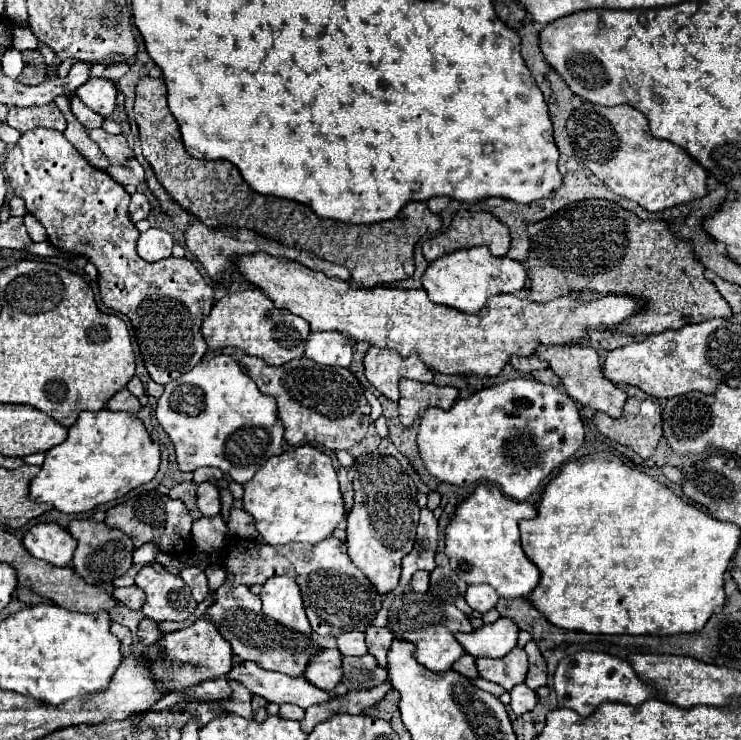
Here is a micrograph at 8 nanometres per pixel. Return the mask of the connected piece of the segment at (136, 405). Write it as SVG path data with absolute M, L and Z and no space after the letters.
M122 388L118 394L114 394L108 402L108 408L110 410L124 410L124 412L130 412L130 414L136 414L140 410L140 402L138 398L134 398L128 388Z

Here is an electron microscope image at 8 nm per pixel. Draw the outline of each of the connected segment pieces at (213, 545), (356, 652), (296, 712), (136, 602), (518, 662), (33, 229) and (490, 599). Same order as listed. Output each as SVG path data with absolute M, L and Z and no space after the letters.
M222 516L216 518L198 518L192 524L192 542L198 552L216 552L224 546L228 538L228 528Z
M352 630L344 632L338 636L338 650L342 656L364 656L366 654L366 642L364 642L364 632Z
M282 704L278 714L282 718L286 718L286 720L300 720L304 716L304 710L300 706L296 706L296 704Z
M136 584L126 586L126 588L116 588L116 590L112 592L112 596L114 596L118 602L122 602L124 606L132 608L132 610L140 610L142 604L144 604L144 592L142 592Z
M516 646L504 658L476 658L476 668L482 678L496 682L510 690L512 686L524 682L528 672L528 656L524 648Z
M26 214L26 216L24 216L24 224L26 224L26 230L28 230L28 234L30 234L30 238L32 238L34 242L44 242L44 240L46 240L46 230L44 230L44 226L42 226L32 214Z
M470 586L468 590L466 590L466 602L476 610L476 612L480 612L480 614L484 614L484 612L488 612L488 610L492 610L494 606L496 606L496 602L498 602L498 592L492 588L492 586Z

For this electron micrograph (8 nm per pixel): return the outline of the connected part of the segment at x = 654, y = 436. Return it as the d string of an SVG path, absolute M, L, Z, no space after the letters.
M628 386L628 402L626 402L626 414L622 414L620 418L610 418L608 414L600 414L596 412L592 422L594 426L600 430L600 434L608 436L610 440L624 444L628 448L632 448L640 458L650 458L658 446L658 440L662 436L662 408L660 402L652 396L648 396L646 392L642 392L636 386Z

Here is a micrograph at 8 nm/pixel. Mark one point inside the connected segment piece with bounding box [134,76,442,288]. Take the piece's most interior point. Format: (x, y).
(381, 253)

